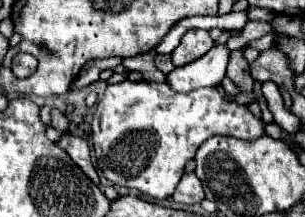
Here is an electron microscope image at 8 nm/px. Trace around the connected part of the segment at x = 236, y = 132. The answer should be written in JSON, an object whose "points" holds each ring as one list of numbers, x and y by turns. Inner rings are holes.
{"points":[[128,79,106,87,92,121,92,143,102,175,114,185,138,189,154,199,166,199,174,193,184,165,212,135,258,139,264,135,264,121,256,119,244,105,226,101,216,87,180,95,166,83,132,83]]}

